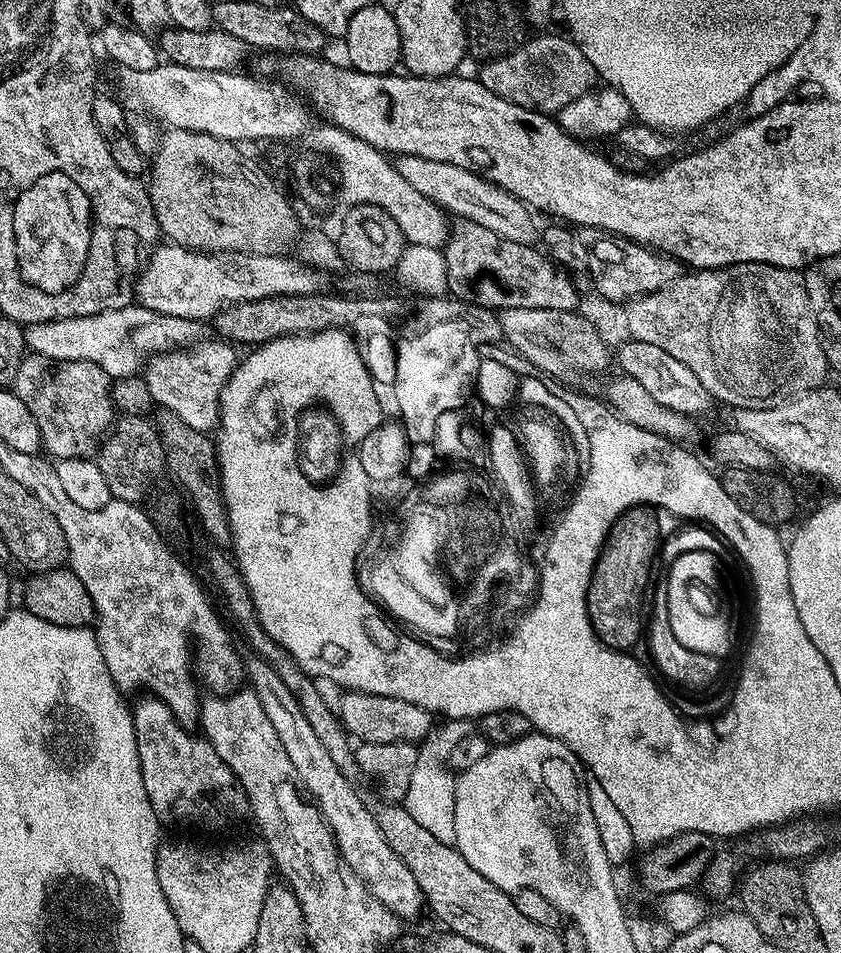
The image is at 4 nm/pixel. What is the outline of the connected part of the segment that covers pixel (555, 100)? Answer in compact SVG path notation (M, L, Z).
M564 34L536 36L533 40L532 37L525 39L520 47L515 48L512 52L507 52L505 56L500 56L497 60L487 61L481 68L484 69L478 72L478 78L482 82L482 86L486 86L486 90L494 90L494 94L498 94L498 98L506 98L518 106L545 114L560 112L562 106L574 102L574 98L582 98L588 92L593 91L598 80L594 66L590 66L590 58L586 58L586 54L582 54L582 50L576 45L575 40Z

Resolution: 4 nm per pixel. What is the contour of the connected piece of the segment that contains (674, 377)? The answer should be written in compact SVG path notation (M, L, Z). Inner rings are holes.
M627 339L618 350L615 351L614 358L618 360L619 371L623 375L634 378L640 386L649 391L650 396L656 402L666 406L667 409L682 413L689 418L706 413L711 406L714 406L712 395L706 390L702 382L695 377L694 372L688 366L679 362L678 358L673 358L666 350L659 349L653 343L638 342L634 339Z

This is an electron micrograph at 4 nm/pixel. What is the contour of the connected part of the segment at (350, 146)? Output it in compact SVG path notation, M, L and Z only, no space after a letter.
M327 122L322 126L313 127L307 133L306 139L314 151L329 156L336 163L336 172L340 175L338 192L349 200L347 203L352 206L369 204L381 207L390 218L394 218L408 244L440 248L448 239L450 231L449 217L440 205L426 198L426 194L418 194L418 190L414 190L414 186L410 186L410 182L406 182L406 178L398 174L389 157L374 146L370 146L370 142L362 142L362 138L354 138L354 134L335 128Z

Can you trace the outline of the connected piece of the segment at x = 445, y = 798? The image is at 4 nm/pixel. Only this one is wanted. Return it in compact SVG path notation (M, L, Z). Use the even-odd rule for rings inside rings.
M445 719L435 723L419 744L417 765L402 801L404 809L421 822L439 841L454 842L454 790L457 775L449 768L454 748L466 737L475 735L476 724L468 719Z

